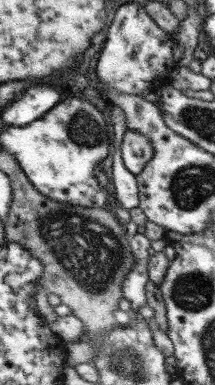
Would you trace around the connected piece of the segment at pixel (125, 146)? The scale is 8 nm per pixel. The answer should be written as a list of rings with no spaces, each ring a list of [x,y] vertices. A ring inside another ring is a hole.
[[[126,128],[120,145],[123,166],[129,173],[137,176],[153,157],[150,139],[137,130]]]

